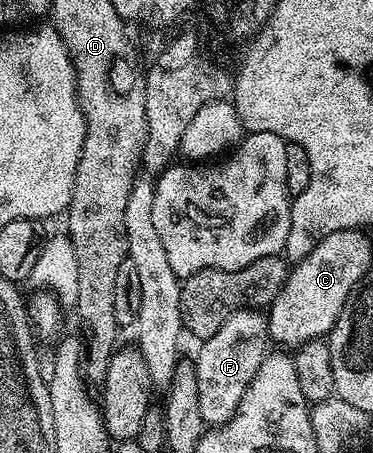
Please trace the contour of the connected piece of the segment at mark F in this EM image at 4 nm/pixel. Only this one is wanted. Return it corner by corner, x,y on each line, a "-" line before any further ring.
243,308
232,314
221,330
217,330
217,334
202,341
198,347
199,357
194,357
193,363
197,374
201,418
204,425
218,426
233,418
241,398
245,398
249,382
253,382
253,374
257,374
261,362
267,357
269,333
266,315
253,308

